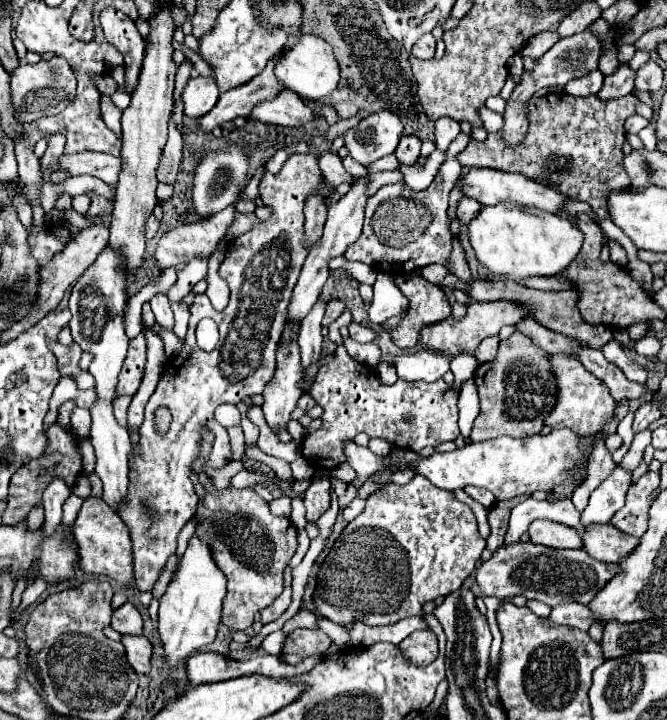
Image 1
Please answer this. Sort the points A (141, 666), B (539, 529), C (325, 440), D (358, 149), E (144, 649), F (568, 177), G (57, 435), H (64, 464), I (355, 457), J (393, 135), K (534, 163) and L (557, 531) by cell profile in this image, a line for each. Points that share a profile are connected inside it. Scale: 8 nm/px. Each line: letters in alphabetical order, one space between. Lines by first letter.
A E
B L
C
D J
F K
G H
I

